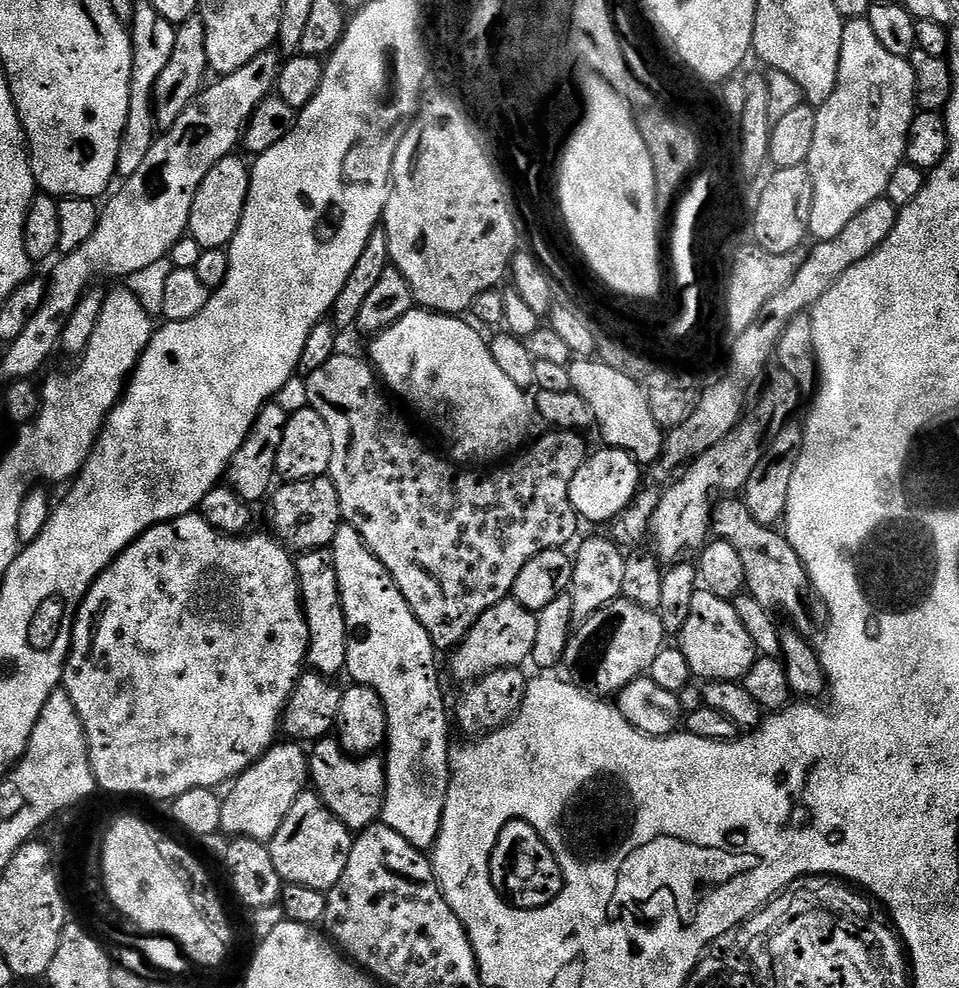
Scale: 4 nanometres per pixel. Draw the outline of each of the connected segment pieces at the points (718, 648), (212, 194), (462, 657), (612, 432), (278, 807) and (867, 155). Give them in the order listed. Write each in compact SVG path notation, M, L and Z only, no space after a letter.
M698 590L690 602L690 614L686 618L686 626L682 626L680 631L678 647L682 654L686 654L686 662L690 662L693 677L700 682L743 681L758 655L742 618L738 618L735 603L703 590Z
M233 154L222 158L206 178L202 178L202 186L198 186L198 194L194 194L194 206L190 206L190 222L187 235L197 244L197 249L222 248L231 244L238 226L242 222L242 210L246 206L246 198L250 190L249 161L239 160Z
M511 598L490 606L490 610L486 610L486 614L474 622L459 648L451 653L453 678L475 682L499 668L520 668L523 660L531 657L534 638L538 638L536 618L537 613L526 610L526 606Z
M576 358L567 367L572 391L590 406L595 427L600 427L603 443L607 447L629 452L641 466L655 465L664 450L666 436L654 420L652 404L644 397L642 384L599 358Z
M277 742L268 749L268 752L260 760L254 761L241 776L231 781L227 789L228 797L225 795L222 800L222 822L220 823L220 832L228 838L245 836L251 840L263 840L265 842L274 838L278 834L278 826L290 814L290 806L309 787L310 777L308 775L308 757L309 753L304 752L299 743L296 742Z
M867 18L847 21L842 30L842 54L840 55L840 65L838 66L838 82L834 86L834 94L830 94L830 98L826 98L826 102L816 108L814 142L810 146L810 154L808 155L808 163L806 165L814 186L814 206L810 206L810 226L808 227L808 235L813 241L819 242L829 240L830 238L838 238L838 234L842 234L842 229L860 211L866 210L866 206L870 206L870 202L881 199L887 193L890 186L890 177L894 174L894 170L898 170L898 166L905 163L904 151L906 150L906 142L910 134L912 119L916 117L917 111L916 79L914 78L914 70L911 63L905 57L898 54L890 54L890 50L886 50L886 46L882 46L882 42L878 42L878 37L874 35L874 29L870 26Z

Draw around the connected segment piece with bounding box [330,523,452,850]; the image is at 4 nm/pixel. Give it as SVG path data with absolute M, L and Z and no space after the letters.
M341 523L330 545L334 558L334 570L338 570L338 590L342 598L342 610L348 627L348 653L346 672L357 684L370 686L382 698L382 706L388 719L388 738L386 741L386 794L382 823L398 830L402 838L415 848L431 850L442 830L442 814L446 810L446 794L452 777L452 761L448 748L448 724L450 728L450 708L444 705L444 688L440 685L440 668L436 665L438 650L432 635L424 629L422 622L414 618L414 610L402 598L402 590L390 578L386 566L370 554L362 534L349 524Z

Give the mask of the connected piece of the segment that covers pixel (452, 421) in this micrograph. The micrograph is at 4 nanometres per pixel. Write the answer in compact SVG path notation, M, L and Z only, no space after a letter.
M413 310L406 313L394 326L384 332L377 332L371 337L369 344L372 345L369 346L367 355L381 381L393 393L396 391L414 411L421 412L440 431L440 436L448 447L447 455L457 465L480 466L476 464L484 464L487 460L500 462L529 443L532 416L534 420L534 404L529 393L514 386L514 382L506 378L506 373L490 354L489 341L483 340L464 318L456 314Z

